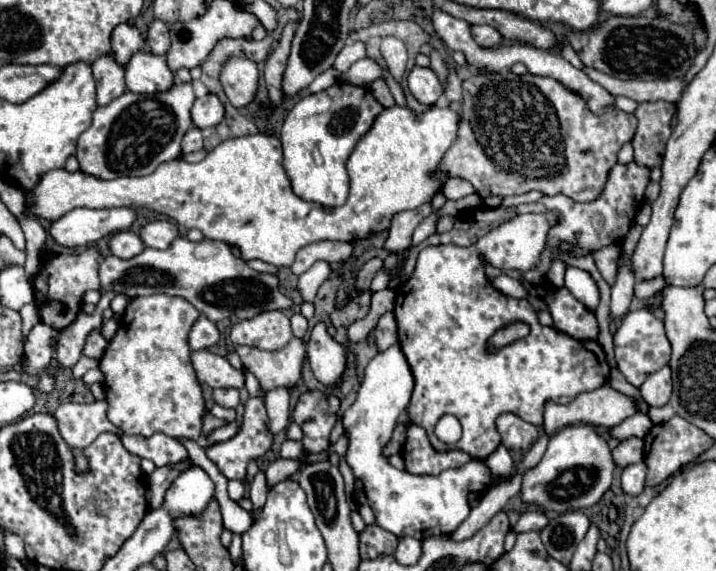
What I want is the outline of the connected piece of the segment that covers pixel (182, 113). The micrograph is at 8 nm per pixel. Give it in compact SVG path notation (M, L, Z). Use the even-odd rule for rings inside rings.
M175 84L171 90L159 92L159 94L125 92L123 96L115 98L111 104L97 108L93 114L91 126L79 136L79 142L77 142L75 156L79 160L81 172L101 178L101 180L113 180L121 176L147 176L147 174L153 174L159 164L179 158L181 138L193 126L191 114L189 114L193 100L195 100L195 94L193 94L191 84Z

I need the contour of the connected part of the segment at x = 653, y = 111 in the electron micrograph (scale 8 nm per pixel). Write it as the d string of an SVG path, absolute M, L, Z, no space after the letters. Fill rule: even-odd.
M647 102L639 104L635 118L639 120L633 138L633 160L639 166L655 168L661 166L665 144L671 136L671 118L675 114L675 104L671 102Z

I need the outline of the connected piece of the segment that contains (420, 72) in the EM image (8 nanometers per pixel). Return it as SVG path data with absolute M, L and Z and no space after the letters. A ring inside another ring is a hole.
M415 66L409 74L409 90L411 94L425 106L435 106L439 96L443 94L443 86L431 68Z

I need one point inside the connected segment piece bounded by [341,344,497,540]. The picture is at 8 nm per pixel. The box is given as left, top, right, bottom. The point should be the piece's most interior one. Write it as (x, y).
(406, 505)

